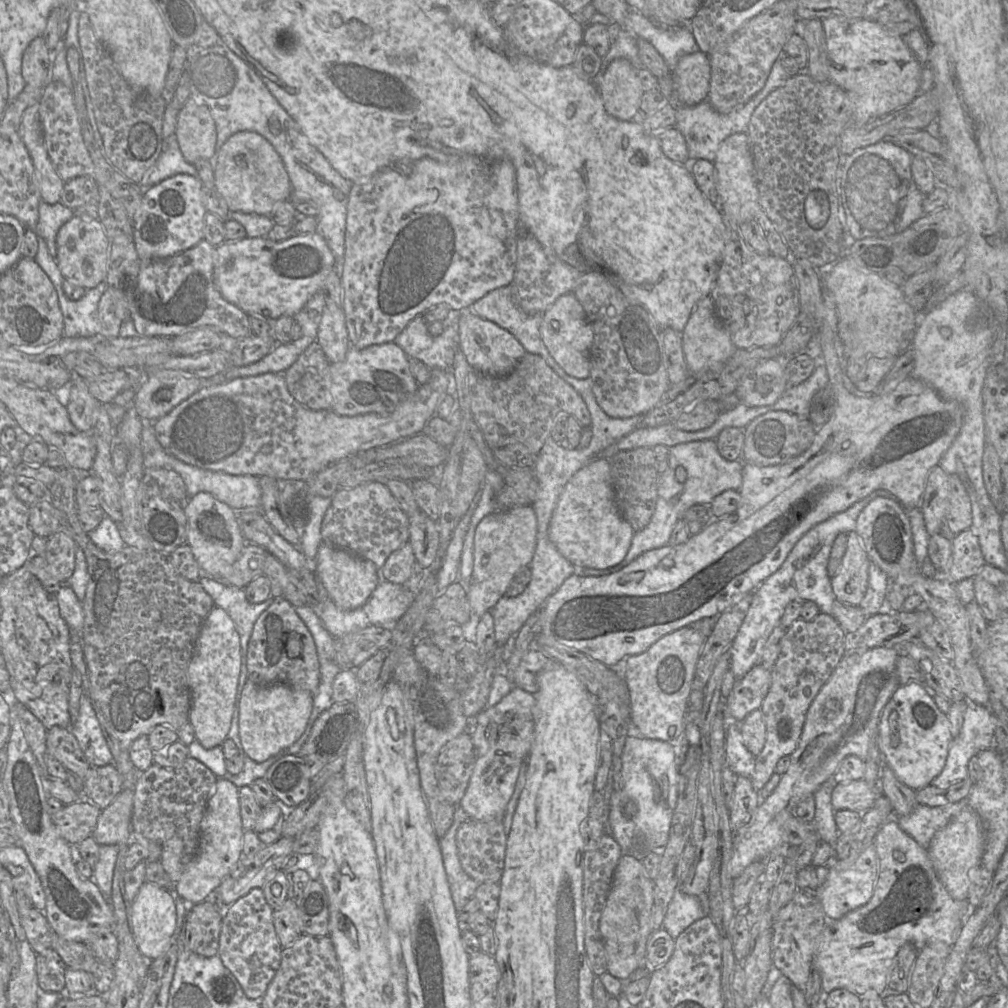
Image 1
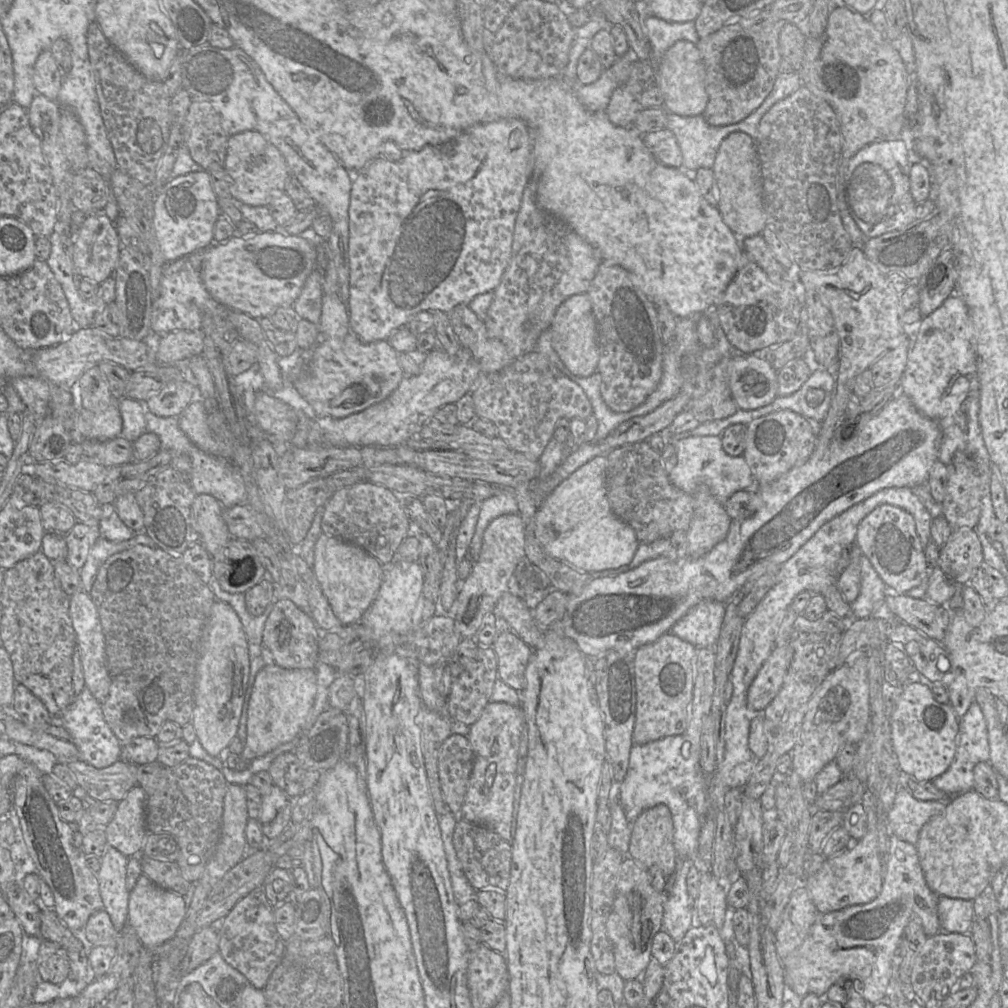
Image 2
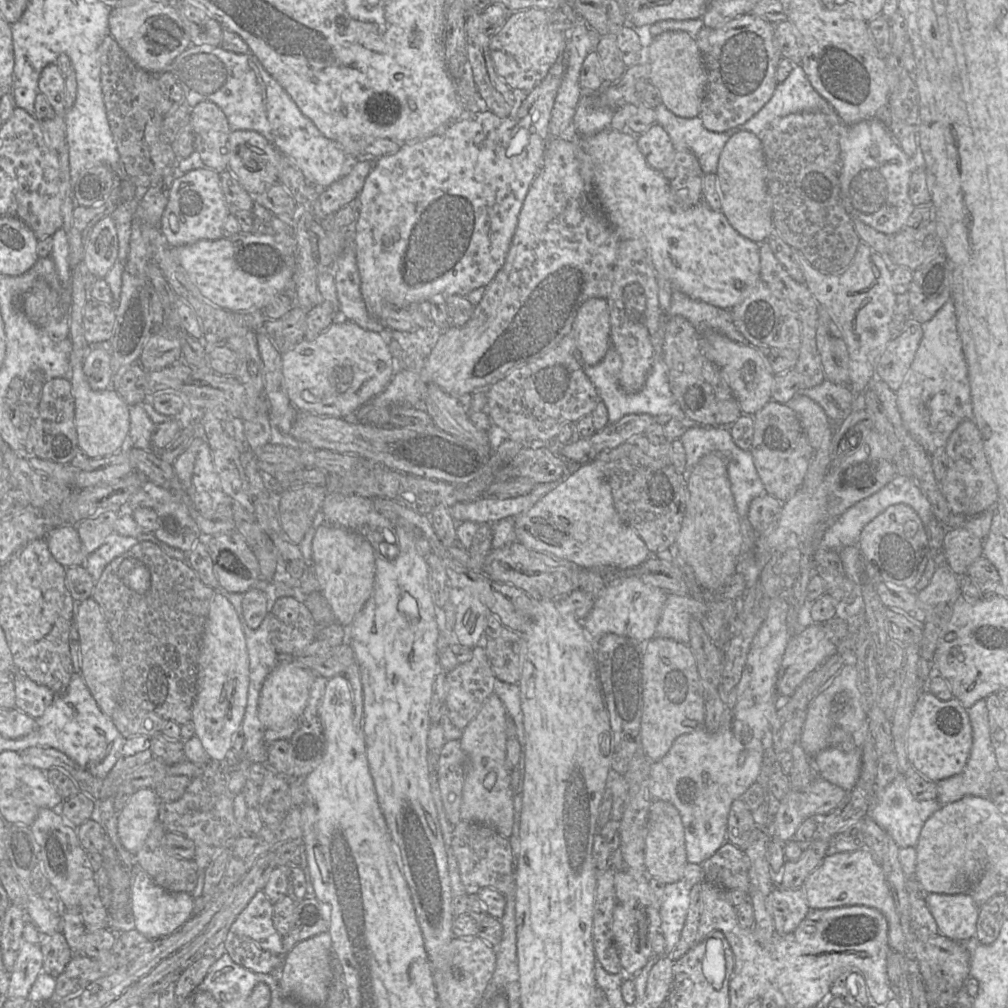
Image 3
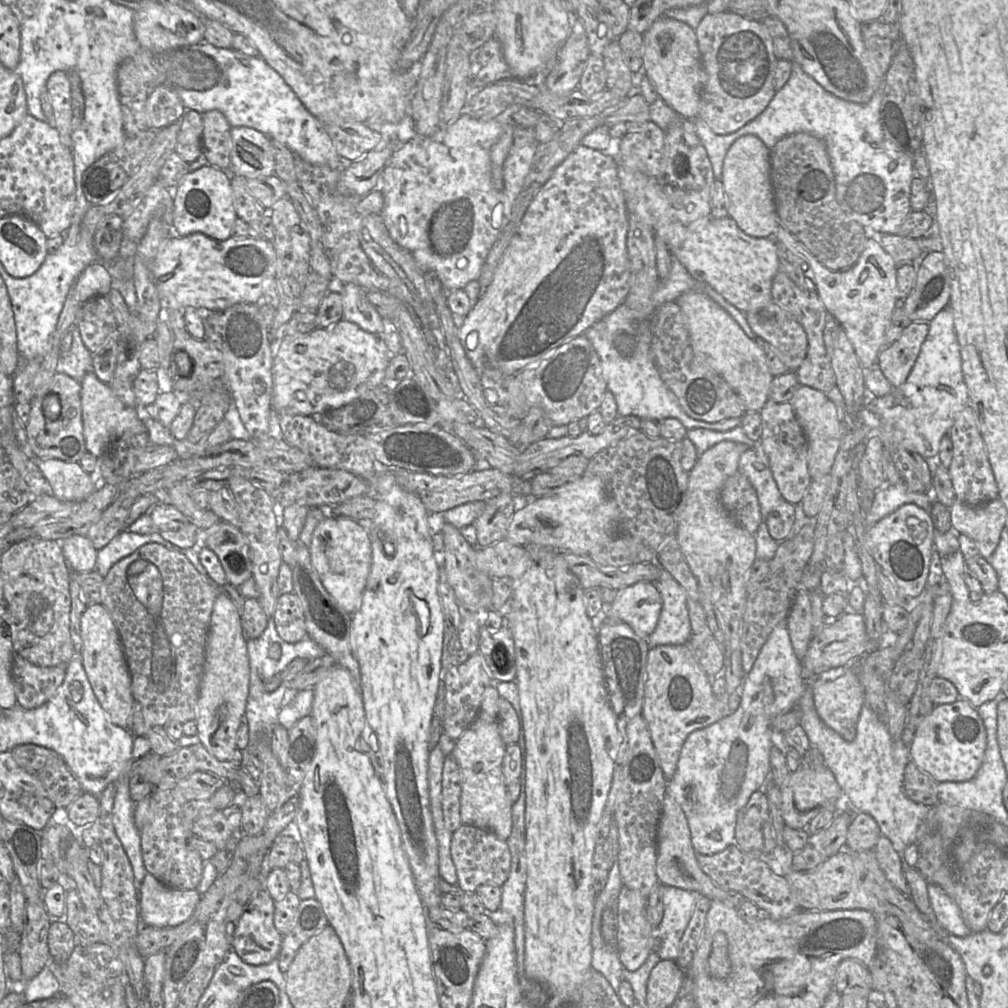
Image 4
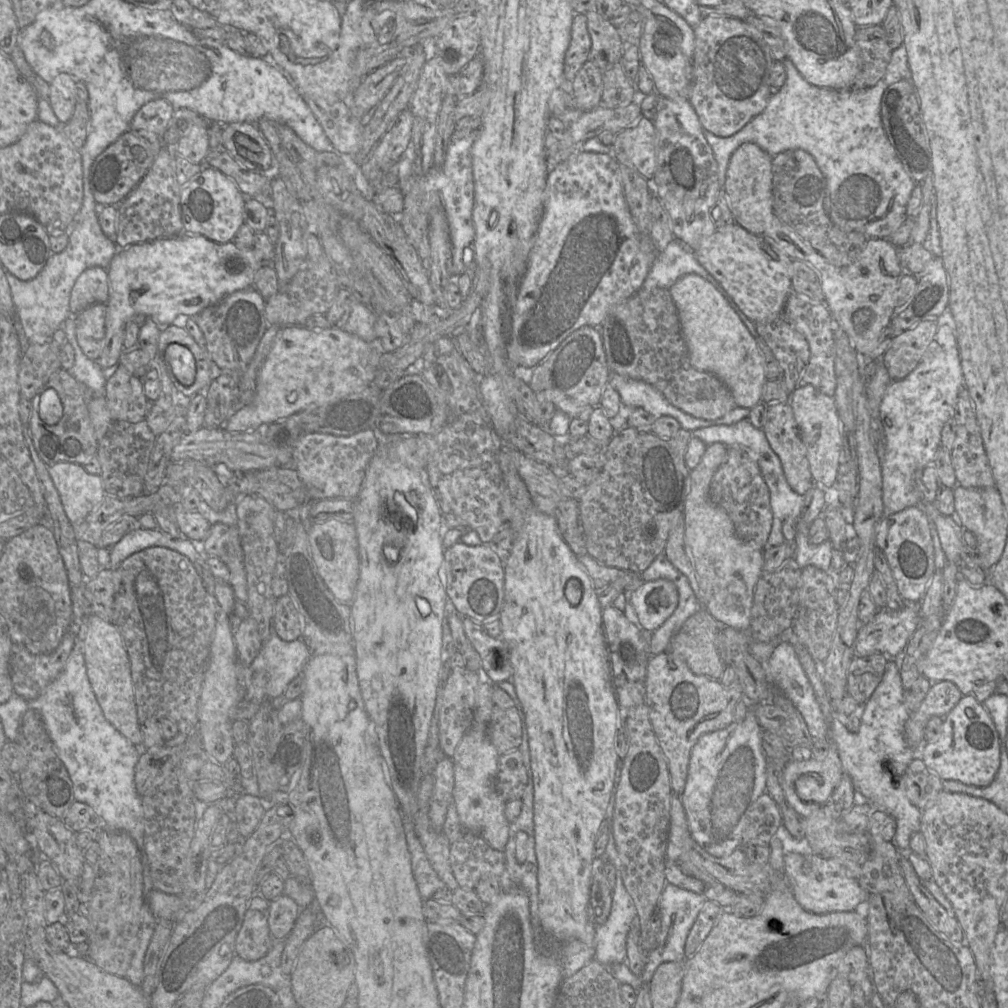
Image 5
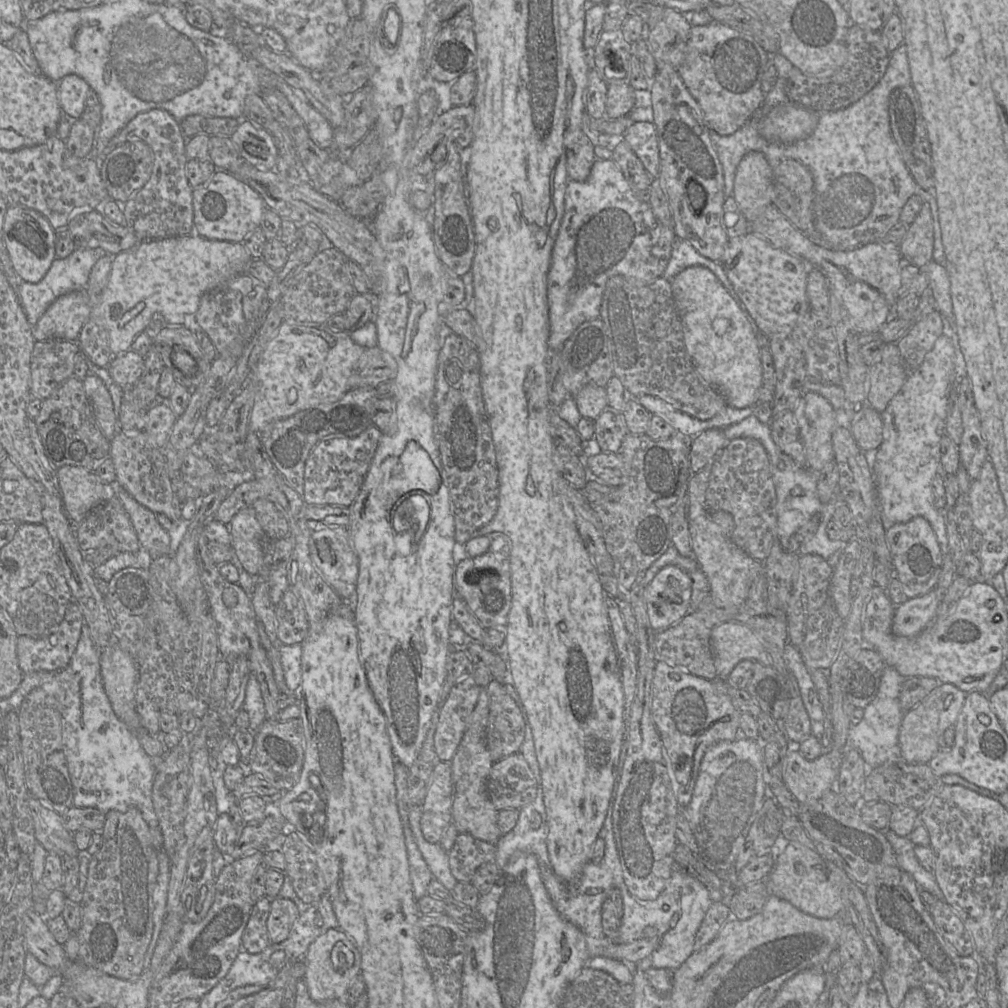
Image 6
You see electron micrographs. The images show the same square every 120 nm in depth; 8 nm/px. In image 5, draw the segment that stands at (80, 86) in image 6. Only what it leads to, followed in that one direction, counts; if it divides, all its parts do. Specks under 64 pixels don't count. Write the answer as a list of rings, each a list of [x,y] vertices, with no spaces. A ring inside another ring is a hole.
[[[67,73],[57,75],[50,85],[50,102],[61,124],[66,124],[77,102],[76,80]]]

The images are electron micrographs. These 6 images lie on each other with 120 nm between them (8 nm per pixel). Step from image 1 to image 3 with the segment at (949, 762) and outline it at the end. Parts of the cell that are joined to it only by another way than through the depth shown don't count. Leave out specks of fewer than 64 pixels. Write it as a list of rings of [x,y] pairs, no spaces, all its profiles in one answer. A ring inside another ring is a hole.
[[[985,700],[977,701],[967,711],[973,733],[973,742],[970,755],[964,769],[960,773],[942,779],[936,783],[936,799],[942,805],[958,801],[965,796],[979,796],[989,798],[989,786],[991,777],[993,772],[998,769],[995,752],[991,742],[988,711]]]

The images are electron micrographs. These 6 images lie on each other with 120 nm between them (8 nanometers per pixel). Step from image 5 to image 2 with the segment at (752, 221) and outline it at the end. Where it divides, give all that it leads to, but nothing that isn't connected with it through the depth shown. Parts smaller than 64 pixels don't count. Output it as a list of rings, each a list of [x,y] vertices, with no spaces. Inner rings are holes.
[[[735,131],[724,138],[713,165],[718,192],[718,205],[724,223],[739,238],[761,234],[767,225],[762,200],[760,164],[753,140],[747,133]]]

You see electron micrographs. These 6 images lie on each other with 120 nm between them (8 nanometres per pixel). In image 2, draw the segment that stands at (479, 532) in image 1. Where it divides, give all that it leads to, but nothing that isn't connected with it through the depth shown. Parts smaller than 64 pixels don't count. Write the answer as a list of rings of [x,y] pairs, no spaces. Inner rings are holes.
[[[518,513],[505,514],[492,520],[484,531],[478,560],[468,578],[461,582],[458,597],[448,613],[454,617],[462,638],[475,638],[485,616],[495,610],[501,596],[508,591],[510,578],[524,558],[525,528],[521,516]]]

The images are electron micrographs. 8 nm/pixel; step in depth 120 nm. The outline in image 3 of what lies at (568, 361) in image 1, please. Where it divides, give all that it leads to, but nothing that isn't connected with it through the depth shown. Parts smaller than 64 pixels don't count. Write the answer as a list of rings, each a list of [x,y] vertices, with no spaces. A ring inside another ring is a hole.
[[[590,298],[578,309],[570,333],[583,365],[598,364],[610,346],[610,324],[607,302]]]

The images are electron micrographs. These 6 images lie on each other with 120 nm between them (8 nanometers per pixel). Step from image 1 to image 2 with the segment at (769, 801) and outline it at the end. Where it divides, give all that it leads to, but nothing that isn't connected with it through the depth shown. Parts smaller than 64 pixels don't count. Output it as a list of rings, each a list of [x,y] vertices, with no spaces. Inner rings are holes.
[[[857,654],[835,668],[810,698],[798,740],[790,755],[792,771],[803,783],[813,781],[846,744],[857,744],[868,730],[869,654]]]

